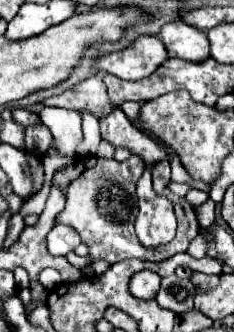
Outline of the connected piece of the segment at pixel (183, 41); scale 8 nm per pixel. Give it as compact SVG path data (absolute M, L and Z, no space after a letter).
M181 20L165 24L159 32L159 38L171 56L177 56L189 62L201 62L209 58L209 40L205 32Z

